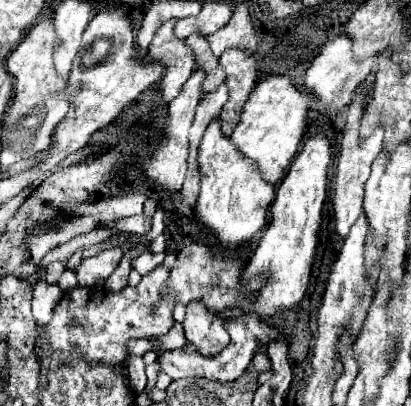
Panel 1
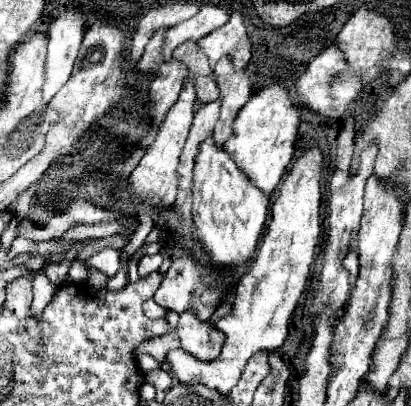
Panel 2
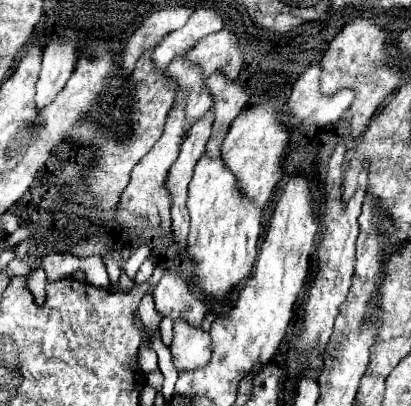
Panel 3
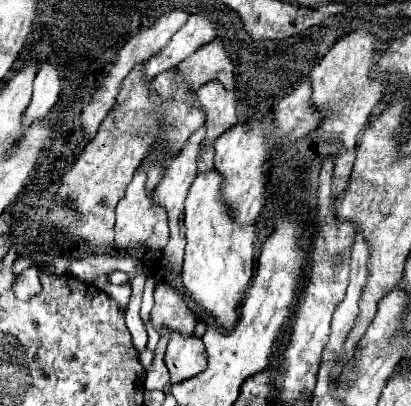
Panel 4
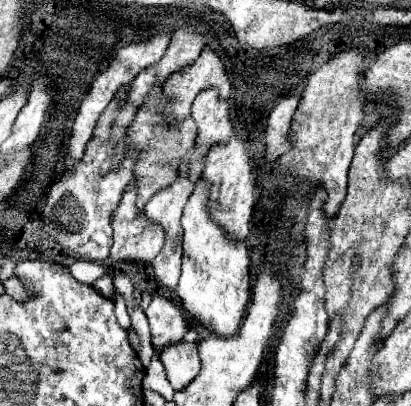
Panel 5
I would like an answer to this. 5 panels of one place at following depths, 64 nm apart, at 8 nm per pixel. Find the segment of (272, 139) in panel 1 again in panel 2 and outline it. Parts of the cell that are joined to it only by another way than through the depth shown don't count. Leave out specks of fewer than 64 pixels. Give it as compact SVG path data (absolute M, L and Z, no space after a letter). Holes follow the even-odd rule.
M276 82L264 86L262 90L256 90L234 120L234 134L226 140L228 152L248 174L248 178L268 194L272 194L294 158L300 114L302 106L292 100L282 82Z

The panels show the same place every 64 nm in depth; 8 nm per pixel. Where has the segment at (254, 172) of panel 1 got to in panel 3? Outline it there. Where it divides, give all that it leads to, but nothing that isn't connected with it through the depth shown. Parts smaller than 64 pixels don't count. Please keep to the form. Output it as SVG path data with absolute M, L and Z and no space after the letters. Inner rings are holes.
M202 154L194 168L194 178L188 190L190 234L188 256L196 260L196 282L206 296L226 298L226 294L244 280L258 256L258 238L262 232L262 208L252 204L254 200L244 196L238 188L238 180L222 158L210 158Z

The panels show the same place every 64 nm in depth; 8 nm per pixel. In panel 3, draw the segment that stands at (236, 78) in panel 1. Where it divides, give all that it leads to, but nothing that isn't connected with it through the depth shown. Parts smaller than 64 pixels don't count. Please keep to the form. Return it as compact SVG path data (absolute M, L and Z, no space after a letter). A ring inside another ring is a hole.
M214 72L208 78L208 88L214 94L214 110L216 110L216 120L212 128L212 136L206 144L206 152L210 156L220 156L220 144L224 136L228 134L228 128L232 120L242 112L242 108L248 104L250 94L246 92L246 86L242 82L228 80L222 72Z

